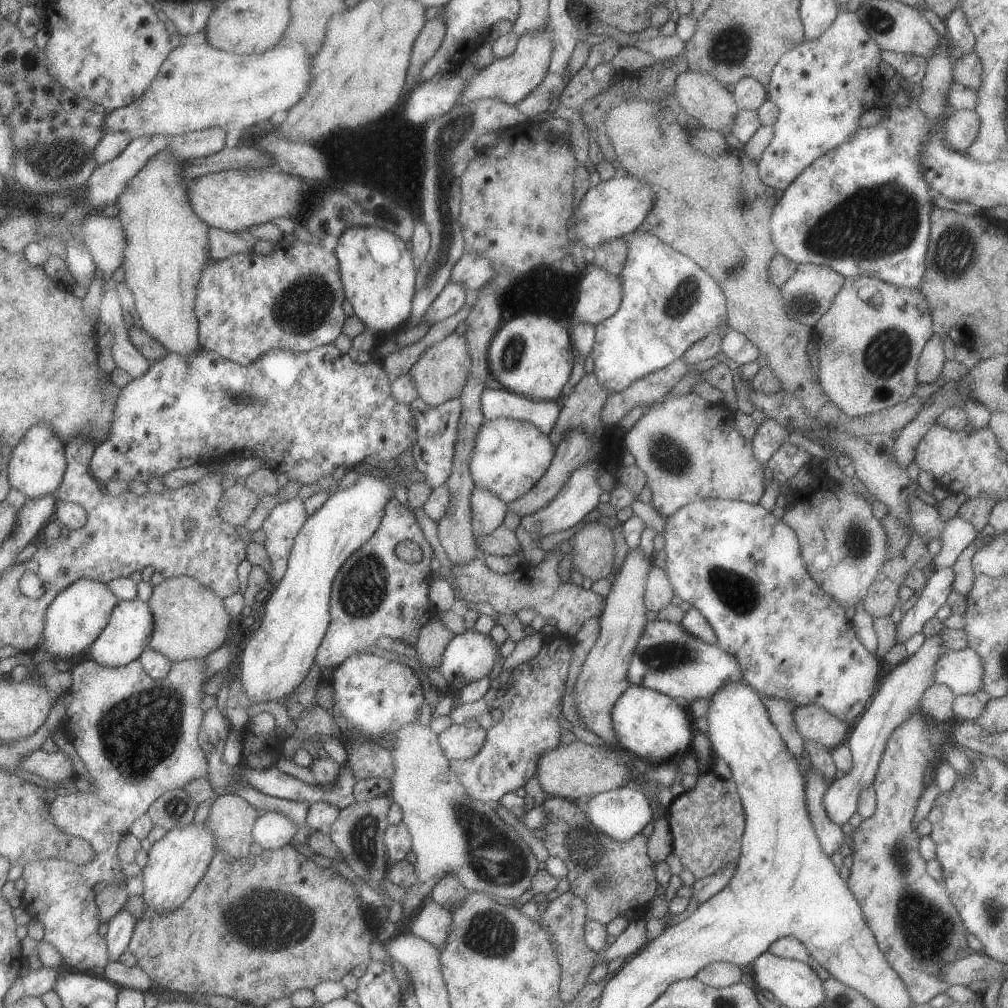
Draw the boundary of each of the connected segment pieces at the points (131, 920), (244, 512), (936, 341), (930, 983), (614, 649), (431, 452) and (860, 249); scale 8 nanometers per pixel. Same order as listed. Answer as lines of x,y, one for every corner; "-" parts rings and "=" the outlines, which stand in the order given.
125,909
109,922
110,929
106,937
109,940
109,949
114,961
120,960
124,952
130,949
138,923
139,918
136,918
130,910
=
247,484
230,487
222,497
219,511
226,522
242,528
260,506
261,496
=
934,333
932,338
929,338
924,345
919,358
917,368
918,385
934,382
942,372
945,360
944,340
942,340
940,334
=
918,710
890,735
872,784
877,794
876,810
869,819
863,819
851,834
853,863
846,880
890,966
902,977
912,1000
919,1005
930,1002
934,996
944,994
950,988
952,984
943,979
943,969
960,958
962,948
968,946
968,930
956,905
950,900
947,888
926,871
927,860
918,851
922,836
914,828
914,813
924,784
934,778
937,764
944,759
939,753
939,746
949,741
942,724
934,728
936,723
=
640,547
627,553
619,571
614,576
608,604
600,616
601,631
583,663
574,693
576,706
586,728
603,738
614,748
621,742
615,733
613,708
629,686
629,668
648,622
646,617
645,588
647,577
654,566
654,554
647,556
=
420,397
412,404
418,419
421,438
413,448
416,468
428,475
428,482
438,488
449,482
455,471
457,444
461,435
461,424
464,416
464,403
461,397
449,400
446,404
432,406
=
915,101
905,107
901,107
898,103
890,106
885,105
885,107
888,112
885,112
882,122
876,124
876,126
856,129
844,142
831,148
825,155
819,156
812,164
809,164
798,175
798,178
790,184
784,191
779,203
774,207
770,221
771,237
778,253
782,253
786,258
799,265
812,263
818,266
827,266
846,279
853,279
855,276
876,275
886,282
920,291
931,233
931,212
935,208
932,196
930,196
930,185
925,179
923,152
925,151
925,145
930,142
931,132
934,128

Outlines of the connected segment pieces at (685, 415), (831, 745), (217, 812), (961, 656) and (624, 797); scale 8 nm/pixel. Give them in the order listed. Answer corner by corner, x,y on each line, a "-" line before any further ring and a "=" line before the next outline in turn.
670,393
654,403
625,434
626,450
646,473
653,492
651,505
669,519
679,508
698,499
731,499
758,505
764,494
764,469
754,456
753,442
735,425
726,400
709,403
701,396
=
819,704
797,706
793,715
803,739
813,740
827,749
833,750
846,742
852,730
847,722
=
239,794
221,795
208,816
209,827
217,832
219,852
229,852
237,859
251,856
255,828
263,812
=
973,649
948,650
939,659
935,682
946,685
956,696
973,695
983,690
985,662
=
625,785
594,795
584,811
596,828
620,842
636,836
653,820
648,797

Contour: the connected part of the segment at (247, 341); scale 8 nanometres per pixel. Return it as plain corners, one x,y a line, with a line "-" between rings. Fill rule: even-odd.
298,239
294,244
282,242
278,244
276,250
270,255
263,256
257,253
237,254
223,261
212,261
206,268
205,274
199,287
199,299
197,300
197,313
201,320
201,344
208,350
219,352
222,356
240,364
249,365
255,360
264,356
267,352
278,349
290,349
301,352
310,352
311,350
332,344
345,332
345,324
349,319
344,312
344,300
347,298
347,292
342,276
341,260
338,258
337,251
331,251
324,244
317,241
313,244
307,244

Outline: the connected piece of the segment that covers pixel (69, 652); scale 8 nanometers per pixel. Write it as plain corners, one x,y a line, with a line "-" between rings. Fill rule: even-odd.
83,578
69,586
49,608
42,648
46,648
57,660
78,658
92,647
110,626
115,608
121,600
109,583
93,578

